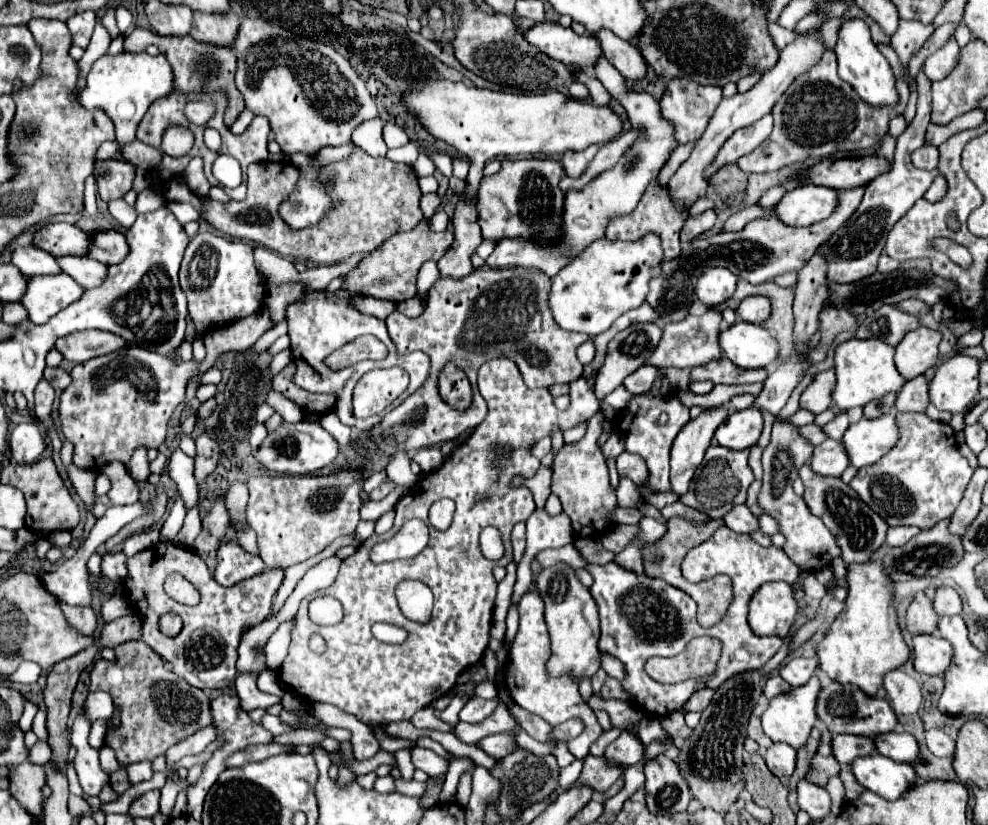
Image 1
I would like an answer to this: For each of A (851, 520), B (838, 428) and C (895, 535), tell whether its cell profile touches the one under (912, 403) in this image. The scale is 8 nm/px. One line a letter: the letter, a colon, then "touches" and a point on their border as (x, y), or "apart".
A: apart
B: apart
C: apart

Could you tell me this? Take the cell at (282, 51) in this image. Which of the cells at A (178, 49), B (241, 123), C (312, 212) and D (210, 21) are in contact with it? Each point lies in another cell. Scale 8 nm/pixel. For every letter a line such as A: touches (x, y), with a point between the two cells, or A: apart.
A: touches (235, 81)
B: touches (250, 110)
C: touches (300, 153)
D: touches (237, 33)

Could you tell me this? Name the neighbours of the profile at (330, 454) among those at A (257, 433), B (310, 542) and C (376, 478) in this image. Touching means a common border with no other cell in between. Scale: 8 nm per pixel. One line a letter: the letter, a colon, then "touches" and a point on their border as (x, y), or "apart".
A: touches (262, 443)
B: touches (305, 474)
C: apart

